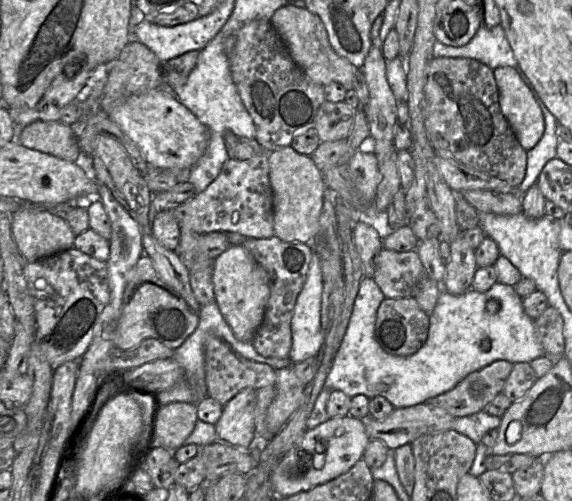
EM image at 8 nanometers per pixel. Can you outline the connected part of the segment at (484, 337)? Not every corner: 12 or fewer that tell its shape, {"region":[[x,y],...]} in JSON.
{"region":[[363,277],[325,387],[411,407],[544,355],[513,286],[443,289],[409,357]]}

